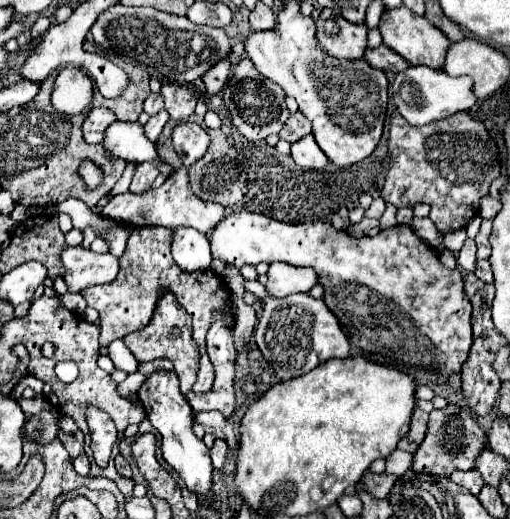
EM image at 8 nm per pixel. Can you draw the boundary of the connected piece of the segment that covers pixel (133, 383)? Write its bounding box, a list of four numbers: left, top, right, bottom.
[119,371,145,399]

